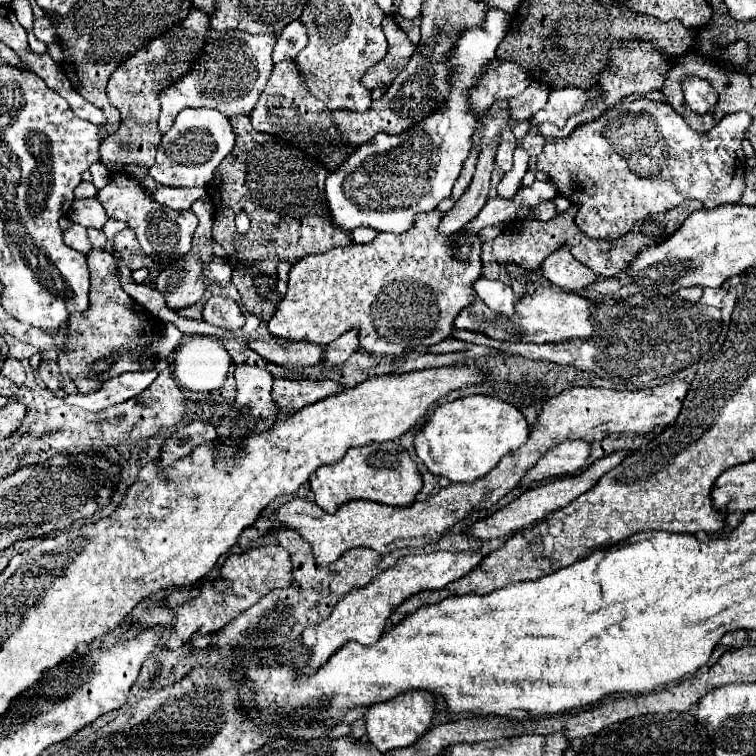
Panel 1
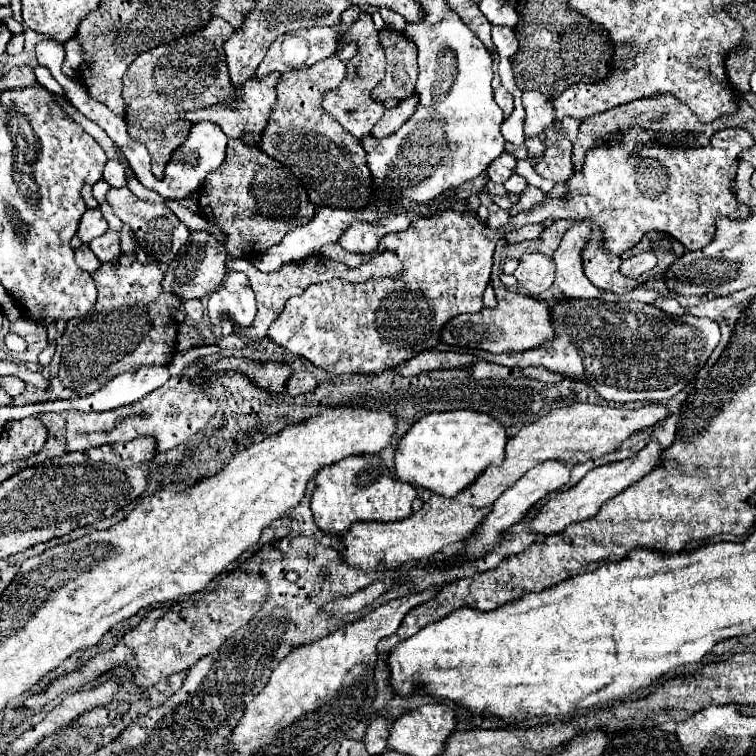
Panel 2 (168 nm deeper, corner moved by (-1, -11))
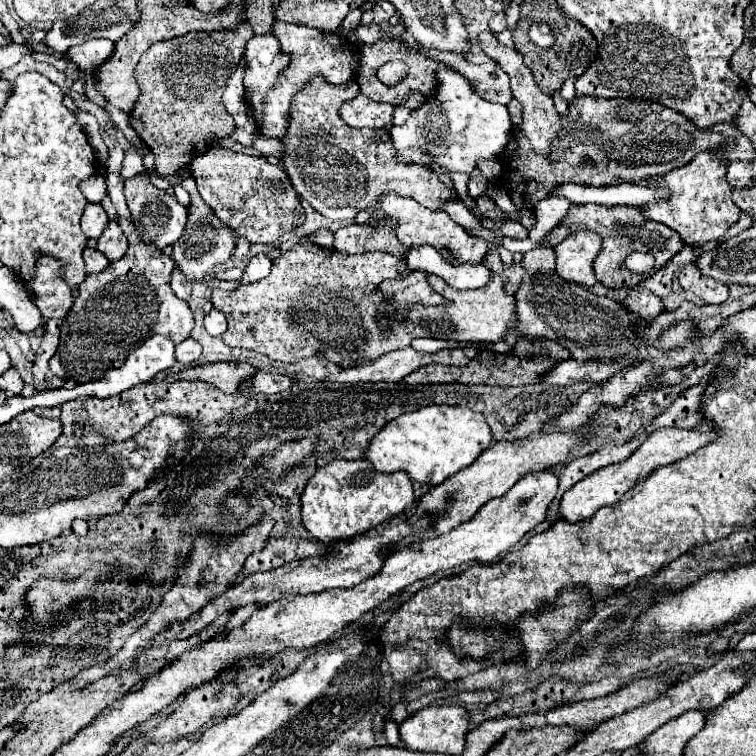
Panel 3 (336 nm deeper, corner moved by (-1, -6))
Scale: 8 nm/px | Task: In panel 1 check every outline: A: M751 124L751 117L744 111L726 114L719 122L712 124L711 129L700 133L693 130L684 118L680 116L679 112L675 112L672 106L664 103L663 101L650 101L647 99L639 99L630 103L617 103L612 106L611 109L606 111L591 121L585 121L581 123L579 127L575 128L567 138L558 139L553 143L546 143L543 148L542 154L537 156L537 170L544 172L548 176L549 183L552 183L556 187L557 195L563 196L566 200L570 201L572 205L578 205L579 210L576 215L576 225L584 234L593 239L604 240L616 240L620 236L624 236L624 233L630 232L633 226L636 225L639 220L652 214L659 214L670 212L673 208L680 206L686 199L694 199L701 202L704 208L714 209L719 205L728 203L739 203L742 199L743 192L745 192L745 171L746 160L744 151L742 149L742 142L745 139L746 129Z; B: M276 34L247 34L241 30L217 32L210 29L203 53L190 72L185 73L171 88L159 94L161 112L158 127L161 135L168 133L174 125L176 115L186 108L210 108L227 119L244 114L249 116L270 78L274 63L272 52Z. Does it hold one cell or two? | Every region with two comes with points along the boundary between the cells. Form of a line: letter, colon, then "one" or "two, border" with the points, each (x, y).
A: one
B: one

